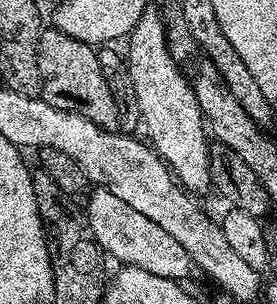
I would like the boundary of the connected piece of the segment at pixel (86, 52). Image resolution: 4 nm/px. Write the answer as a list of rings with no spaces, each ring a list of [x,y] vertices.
[[[54,27],[42,28],[39,39],[39,75],[40,98],[51,103],[51,107],[62,109],[65,113],[83,115],[83,119],[91,119],[91,123],[104,129],[117,129],[119,111],[115,107],[111,87],[107,87],[107,79],[103,79],[103,70],[99,67],[94,46],[73,39]]]

